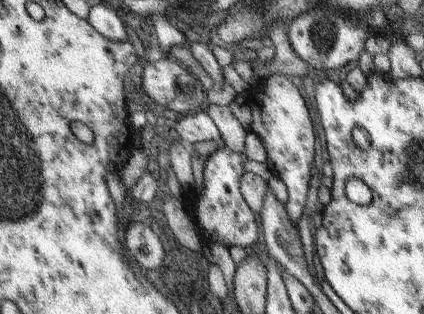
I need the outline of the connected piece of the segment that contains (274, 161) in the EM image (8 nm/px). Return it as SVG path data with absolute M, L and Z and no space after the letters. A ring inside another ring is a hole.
M276 73L270 76L268 81L270 82L270 98L262 98L264 94L258 90L248 98L249 108L255 116L251 132L258 136L266 149L267 163L271 172L286 185L288 202L283 206L289 220L294 225L298 225L306 208L306 194L308 194L310 176L313 176L315 150L318 150L315 145L318 145L318 140L314 138L312 120L298 88L284 76L284 73ZM258 100L264 104L258 104Z

